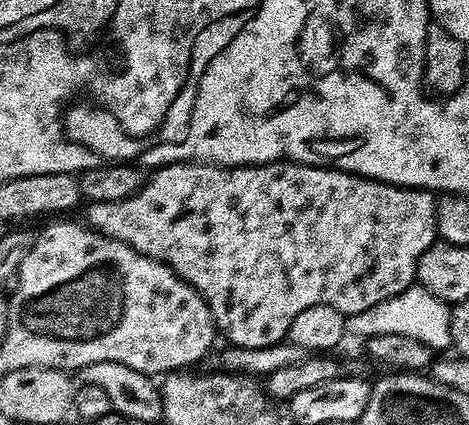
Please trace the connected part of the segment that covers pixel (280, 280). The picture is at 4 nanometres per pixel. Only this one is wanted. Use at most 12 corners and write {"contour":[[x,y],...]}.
{"contour":[[270,161],[161,165],[86,224],[231,345],[416,284],[436,194]]}

